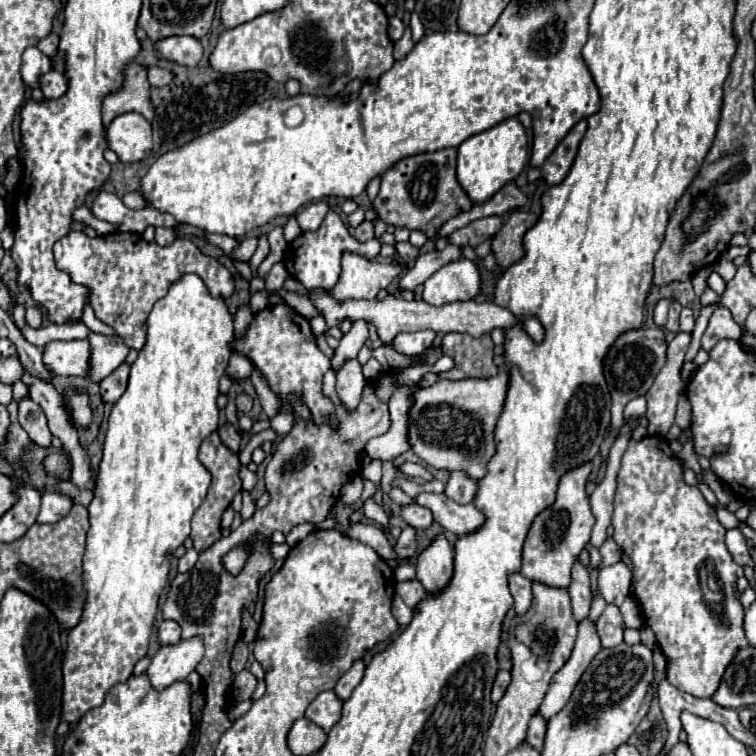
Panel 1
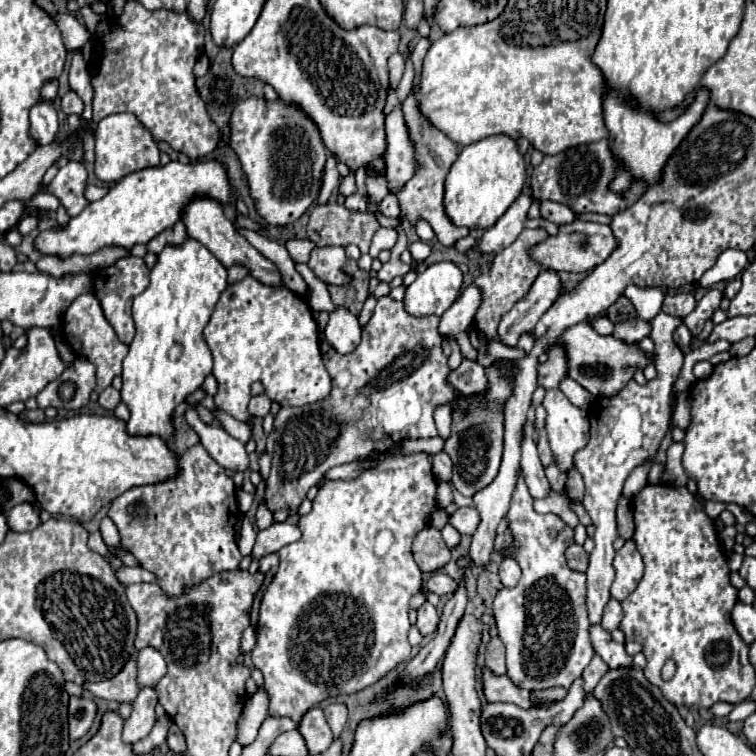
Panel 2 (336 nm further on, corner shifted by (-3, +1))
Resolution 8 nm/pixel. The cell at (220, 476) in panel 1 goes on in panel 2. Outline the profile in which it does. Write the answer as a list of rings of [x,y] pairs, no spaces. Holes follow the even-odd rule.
[[[201,443],[189,447],[179,457],[179,473],[175,477],[125,491],[111,503],[107,515],[117,525],[123,547],[139,559],[143,569],[149,569],[157,575],[157,585],[167,595],[181,595],[185,585],[199,583],[217,571],[237,569],[243,559],[235,541],[235,523],[239,519],[235,483],[227,471],[209,457]]]

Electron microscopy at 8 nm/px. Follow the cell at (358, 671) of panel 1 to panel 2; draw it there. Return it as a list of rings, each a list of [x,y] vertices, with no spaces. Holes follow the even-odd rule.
[[[331,703],[325,707],[325,715],[327,715],[327,721],[331,725],[333,735],[339,737],[343,727],[345,727],[345,721],[347,721],[347,705],[345,703]]]

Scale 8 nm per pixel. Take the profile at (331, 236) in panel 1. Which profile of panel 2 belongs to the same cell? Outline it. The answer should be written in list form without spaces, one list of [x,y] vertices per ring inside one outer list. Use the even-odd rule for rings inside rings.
[[[315,247],[307,265],[315,277],[327,285],[351,283],[351,275],[343,271],[343,247]]]

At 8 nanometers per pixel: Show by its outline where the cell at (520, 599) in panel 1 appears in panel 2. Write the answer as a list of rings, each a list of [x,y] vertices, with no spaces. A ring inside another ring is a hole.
[[[503,559],[503,563],[499,565],[499,577],[505,587],[515,587],[521,579],[521,567],[515,559]]]

